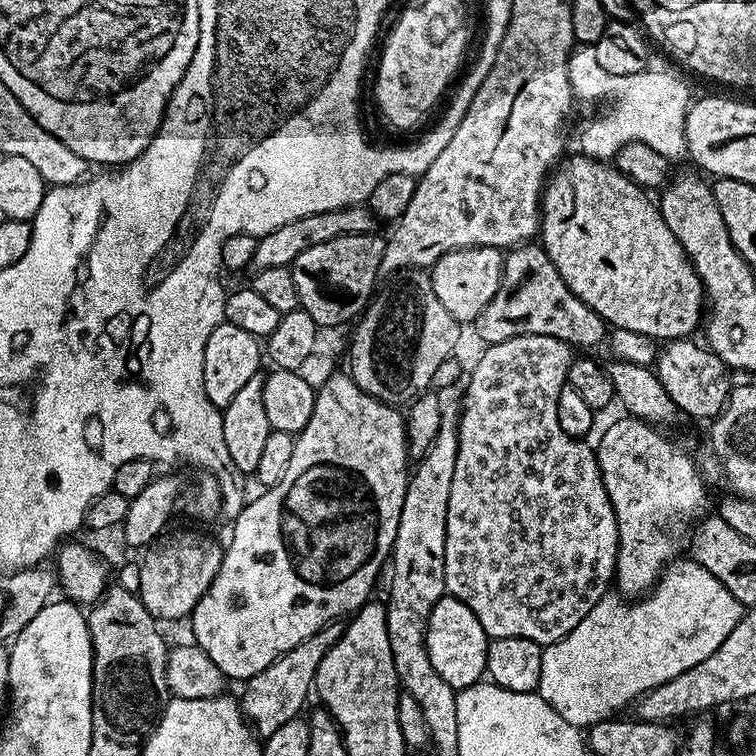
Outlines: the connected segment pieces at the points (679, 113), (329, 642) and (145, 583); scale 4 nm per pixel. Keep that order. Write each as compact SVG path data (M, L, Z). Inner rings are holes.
M592 46L573 47L568 56L568 73L573 97L577 101L589 100L596 104L613 104L608 112L596 116L584 128L580 136L579 151L593 160L611 161L620 148L627 143L645 143L668 161L676 162L687 153L686 114L690 103L688 88L672 72L645 70L638 74L623 76L609 74L598 66L596 49Z
M333 622L325 628L320 628L310 638L298 642L294 650L286 650L266 670L258 670L248 680L243 681L244 697L239 697L241 713L249 725L254 729L255 735L267 738L274 734L274 730L286 726L286 722L297 719L308 700L308 691L312 688L312 679L320 672L320 662L325 654L338 642L344 632L344 624Z
M176 532L161 537L144 553L140 562L139 598L157 620L176 620L189 617L202 594L221 568L223 545L198 532Z

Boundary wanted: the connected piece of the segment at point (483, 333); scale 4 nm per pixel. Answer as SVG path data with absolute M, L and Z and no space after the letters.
M525 242L505 255L498 294L494 294L486 310L478 314L474 328L485 345L526 334L546 334L580 349L592 348L606 336L604 319L568 289L554 262L550 262L543 247L536 242Z

